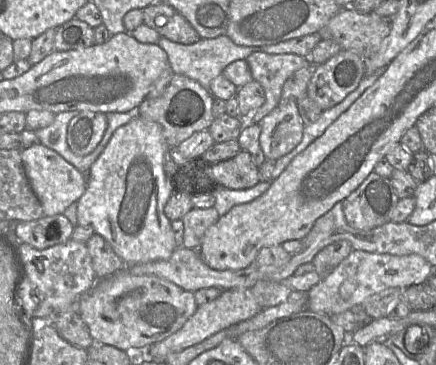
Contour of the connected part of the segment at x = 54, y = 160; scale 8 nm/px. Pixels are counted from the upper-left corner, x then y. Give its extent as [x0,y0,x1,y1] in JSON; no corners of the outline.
[21,142,86,216]

